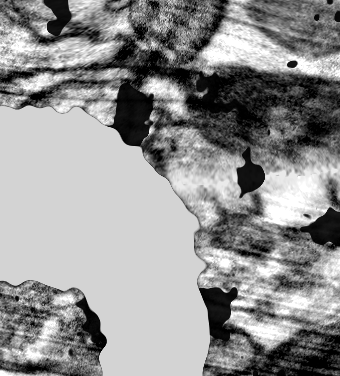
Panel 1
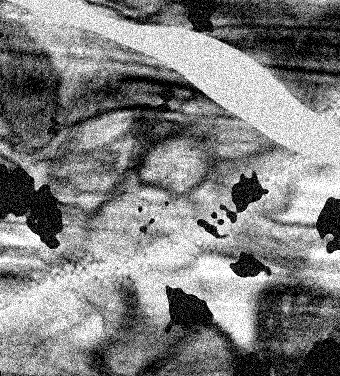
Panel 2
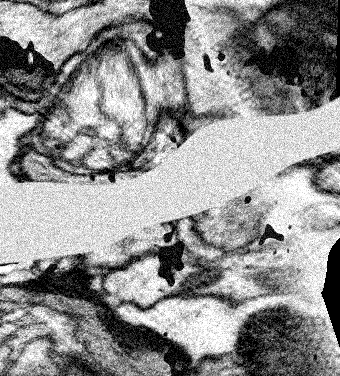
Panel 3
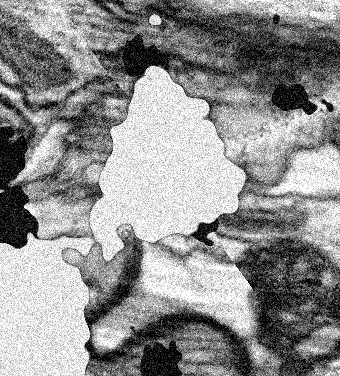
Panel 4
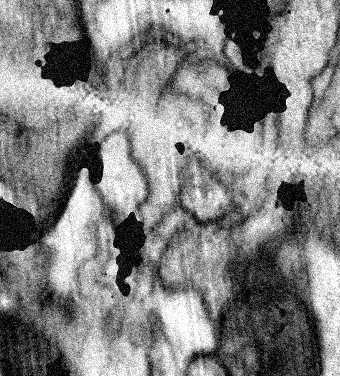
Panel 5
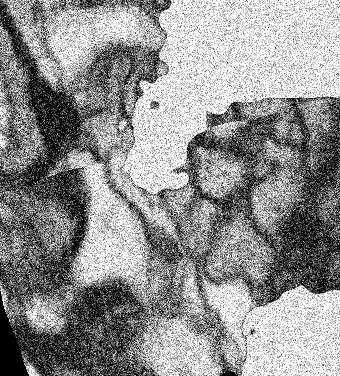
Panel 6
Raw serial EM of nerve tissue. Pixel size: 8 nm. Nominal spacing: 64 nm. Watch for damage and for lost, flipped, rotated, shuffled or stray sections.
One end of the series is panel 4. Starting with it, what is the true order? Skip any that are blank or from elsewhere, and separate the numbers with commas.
4, 2, 6, 3, 5, 1

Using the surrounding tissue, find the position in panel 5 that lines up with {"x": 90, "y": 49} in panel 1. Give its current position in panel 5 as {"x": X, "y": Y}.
{"x": 297, "y": 106}

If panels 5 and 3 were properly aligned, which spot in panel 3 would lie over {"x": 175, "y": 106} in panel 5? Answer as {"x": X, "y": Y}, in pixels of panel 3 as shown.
{"x": 73, "y": 160}

